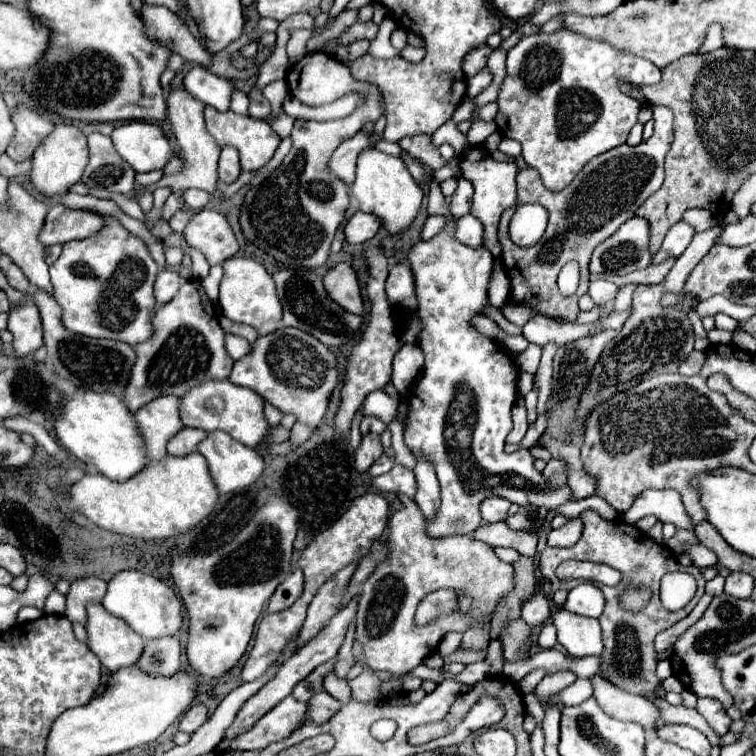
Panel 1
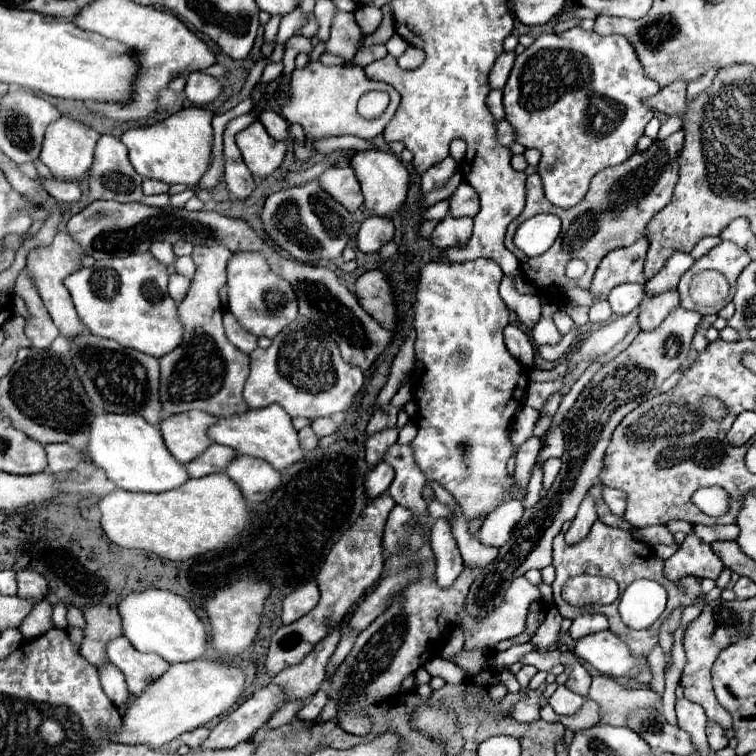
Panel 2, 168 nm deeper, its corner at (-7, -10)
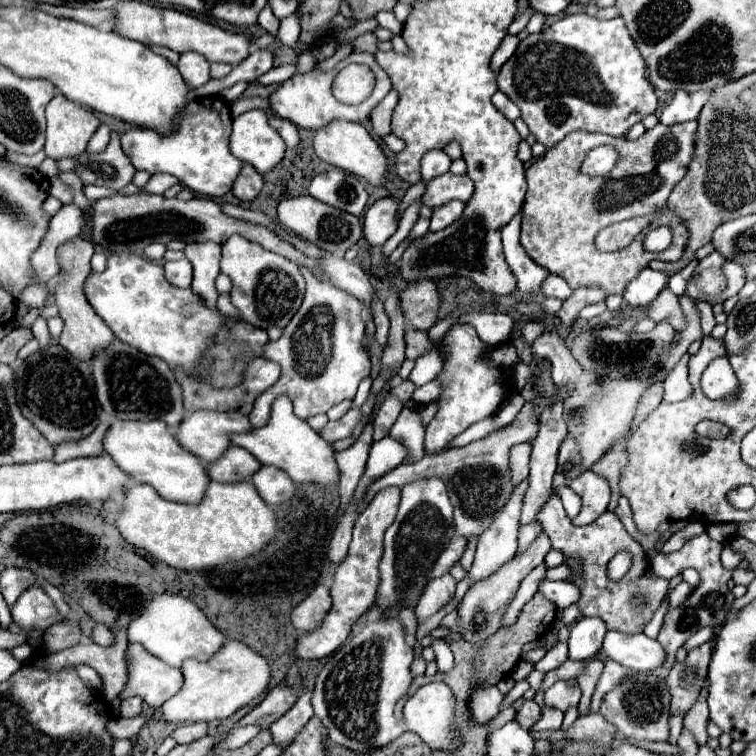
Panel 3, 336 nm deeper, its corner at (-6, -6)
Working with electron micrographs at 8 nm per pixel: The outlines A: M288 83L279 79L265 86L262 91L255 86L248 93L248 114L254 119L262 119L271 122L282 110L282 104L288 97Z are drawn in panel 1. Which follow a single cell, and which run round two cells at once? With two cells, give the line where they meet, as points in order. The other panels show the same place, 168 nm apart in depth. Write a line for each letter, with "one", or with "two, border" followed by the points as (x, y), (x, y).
A: two, border (262, 91), (271, 108), (271, 112), (266, 119)

